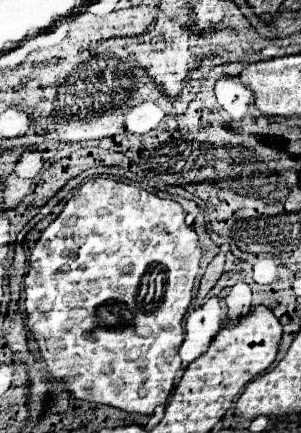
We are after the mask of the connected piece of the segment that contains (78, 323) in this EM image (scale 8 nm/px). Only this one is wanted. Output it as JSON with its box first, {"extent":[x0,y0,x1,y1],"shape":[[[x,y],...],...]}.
{"extent":[24,176,200,416],"shape":[[[98,176],[98,178],[90,178],[64,204],[64,210],[60,212],[60,216],[42,232],[42,238],[36,242],[32,256],[30,256],[28,274],[24,278],[28,328],[32,330],[32,336],[36,338],[36,342],[40,346],[40,354],[48,366],[48,372],[54,378],[62,380],[78,400],[98,402],[98,404],[120,408],[130,414],[146,414],[146,416],[154,414],[156,406],[168,402],[168,396],[172,392],[172,380],[174,380],[176,372],[180,370],[178,348],[184,340],[182,320],[184,320],[184,314],[192,300],[192,286],[194,286],[194,278],[198,274],[198,262],[200,262],[198,236],[192,230],[192,226],[188,226],[184,222],[186,214],[182,214],[182,212],[184,212],[182,206],[170,198],[160,198],[158,194],[146,192],[132,184],[116,182],[106,176]]]}

